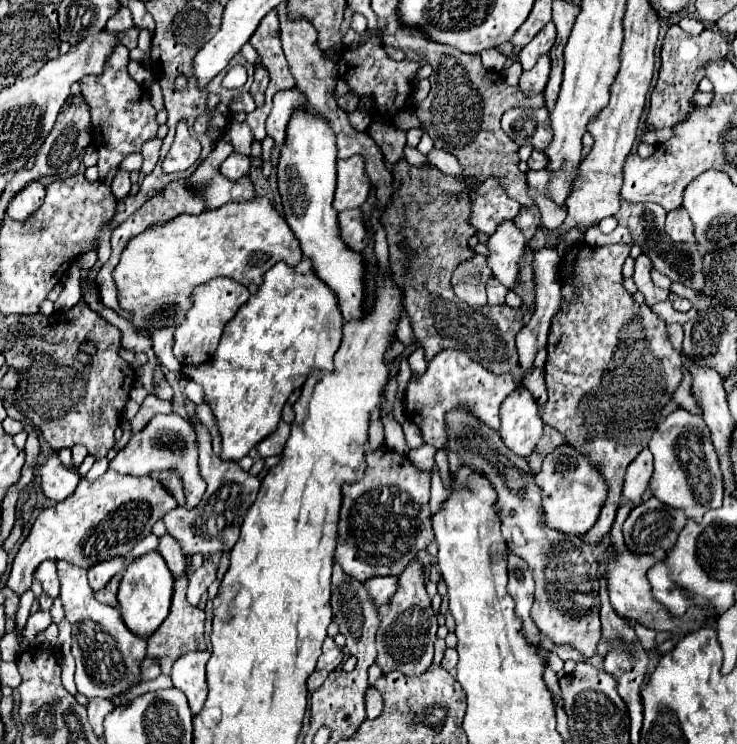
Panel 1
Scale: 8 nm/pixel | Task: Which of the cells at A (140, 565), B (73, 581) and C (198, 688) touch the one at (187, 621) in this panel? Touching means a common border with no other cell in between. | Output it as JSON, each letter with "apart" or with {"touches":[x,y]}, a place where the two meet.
{"A":{"touches":[169,608]},"B":{"touches":[146,647]},"C":{"touches":[181,655]}}

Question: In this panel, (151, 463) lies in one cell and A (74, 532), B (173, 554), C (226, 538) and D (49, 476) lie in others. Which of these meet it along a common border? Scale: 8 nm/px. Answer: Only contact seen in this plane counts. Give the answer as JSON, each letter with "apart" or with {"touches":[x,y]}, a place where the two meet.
{"A":{"touches":[127,474]},"B":"apart","C":{"touches":[199,467]},"D":"apart"}

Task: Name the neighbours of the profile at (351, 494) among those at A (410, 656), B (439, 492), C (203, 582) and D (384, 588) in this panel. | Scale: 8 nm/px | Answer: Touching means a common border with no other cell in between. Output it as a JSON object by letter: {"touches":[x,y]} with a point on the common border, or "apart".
{"A":{"touches":[406,567]},"B":{"touches":[430,492]},"C":"apart","D":{"touches":[380,576]}}

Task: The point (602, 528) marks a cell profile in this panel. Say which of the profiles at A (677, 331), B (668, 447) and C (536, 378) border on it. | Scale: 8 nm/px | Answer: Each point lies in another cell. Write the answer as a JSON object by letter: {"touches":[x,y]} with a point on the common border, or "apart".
{"A":{"touches":[670,341]},"B":{"touches":[653,432]},"C":{"touches":[545,387]}}

